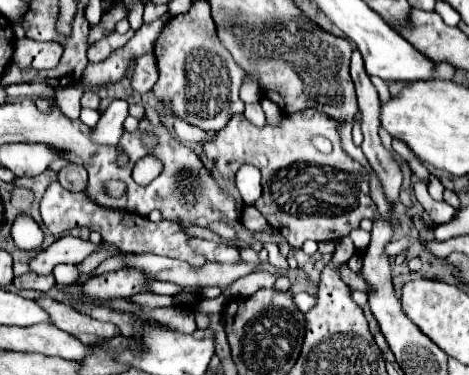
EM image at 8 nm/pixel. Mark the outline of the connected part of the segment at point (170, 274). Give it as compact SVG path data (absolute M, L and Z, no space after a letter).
M151 253L127 255L127 267L143 269L153 279L171 281L171 283L177 283L181 287L219 287L223 293L231 287L233 281L237 281L237 279L253 273L253 271L259 271L259 265L247 263L247 261L239 261L239 263L205 263L203 267L191 267L189 263L185 263L181 259L167 259L167 257L159 257L159 255L151 255Z

